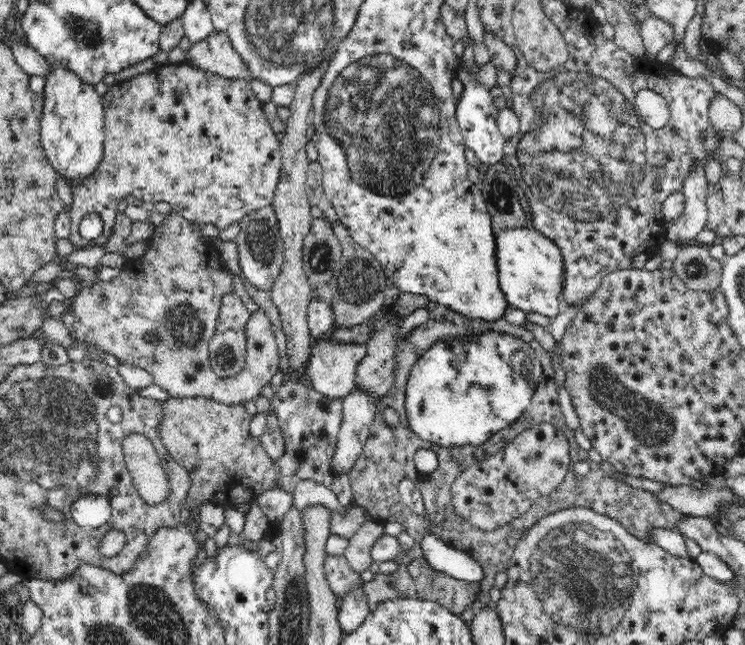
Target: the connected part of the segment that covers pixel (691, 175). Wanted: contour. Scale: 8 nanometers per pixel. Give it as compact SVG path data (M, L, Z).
M696 163L683 180L685 208L678 220L666 222L666 240L685 245L706 229L708 205L706 205L707 181L704 167Z

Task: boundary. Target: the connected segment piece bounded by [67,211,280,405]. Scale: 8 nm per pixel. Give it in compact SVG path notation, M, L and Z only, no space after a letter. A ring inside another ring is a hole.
M172 211L168 213L168 216L165 216L164 218L164 224L155 228L155 234L158 236L156 236L156 238L151 237L147 239L144 256L140 256L135 260L129 261L128 265L122 269L119 276L114 278L111 282L101 282L98 280L90 285L81 284L77 295L72 298L70 304L69 312L73 314L75 319L73 326L71 328L67 328L67 330L69 331L70 337L73 339L94 344L101 352L113 354L121 364L132 364L148 371L154 379L154 384L164 390L167 390L171 397L212 397L214 400L226 405L244 404L249 400L255 400L261 394L262 389L273 382L273 378L279 370L278 365L280 364L280 355L278 355L278 349L276 346L274 346L274 350L246 350L247 366L244 366L244 368L240 370L239 374L226 376L226 378L220 378L211 369L209 359L209 342L212 340L214 332L216 332L216 326L218 326L217 318L219 308L221 307L221 301L224 296L235 292L235 275L221 264L219 257L212 248L211 242L204 242L204 234L202 233L203 227L204 226L189 222L178 212Z

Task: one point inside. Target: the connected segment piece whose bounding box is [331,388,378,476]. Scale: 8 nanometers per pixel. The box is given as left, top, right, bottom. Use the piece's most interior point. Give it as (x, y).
(358, 409)

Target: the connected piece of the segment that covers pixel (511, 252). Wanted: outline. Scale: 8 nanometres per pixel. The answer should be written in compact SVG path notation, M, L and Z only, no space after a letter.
M528 228L503 231L496 235L496 241L499 285L509 306L538 312L553 320L558 316L558 294L564 291L565 263L559 246Z

